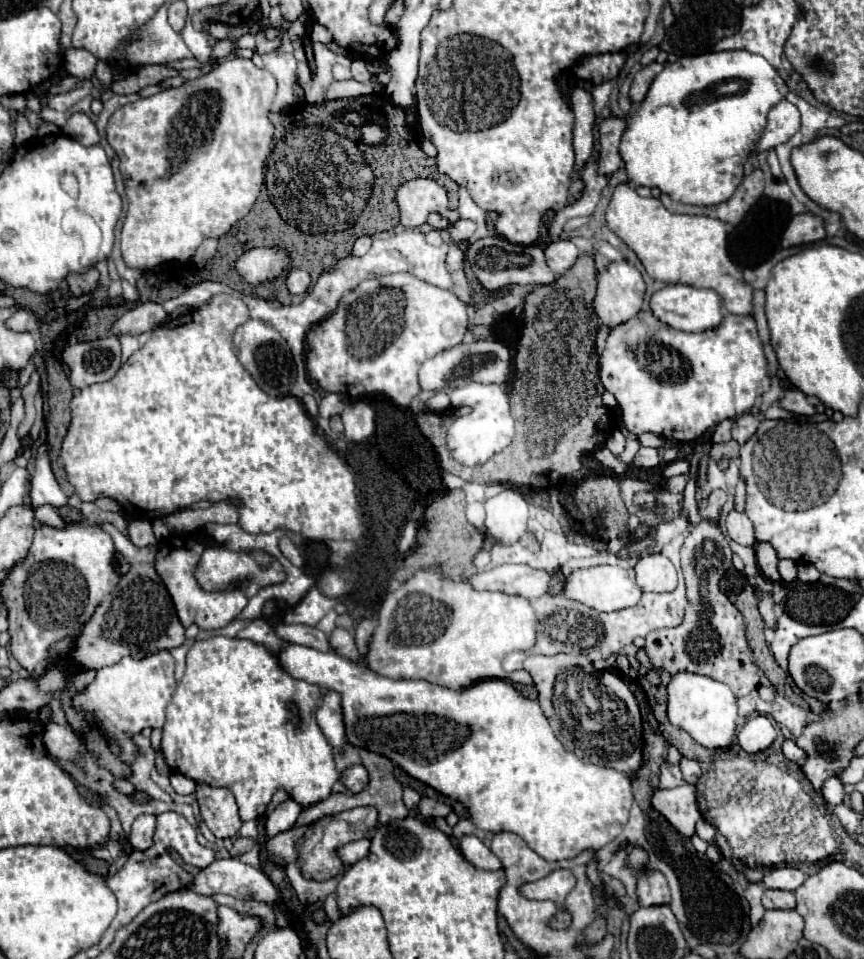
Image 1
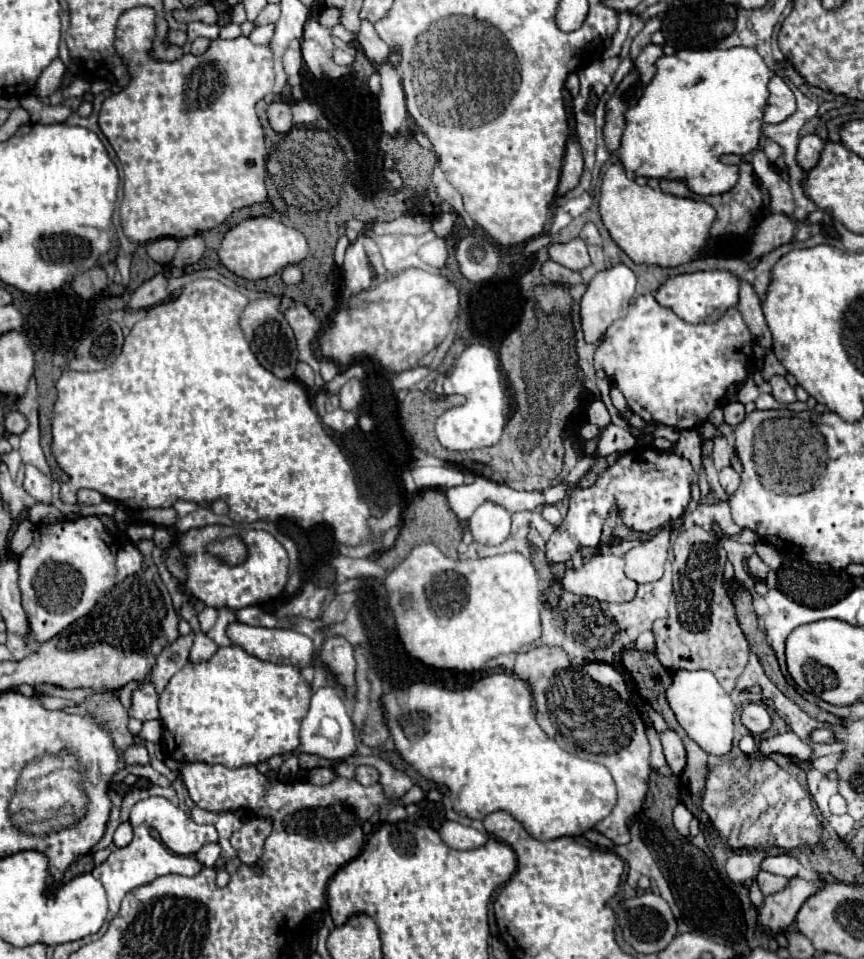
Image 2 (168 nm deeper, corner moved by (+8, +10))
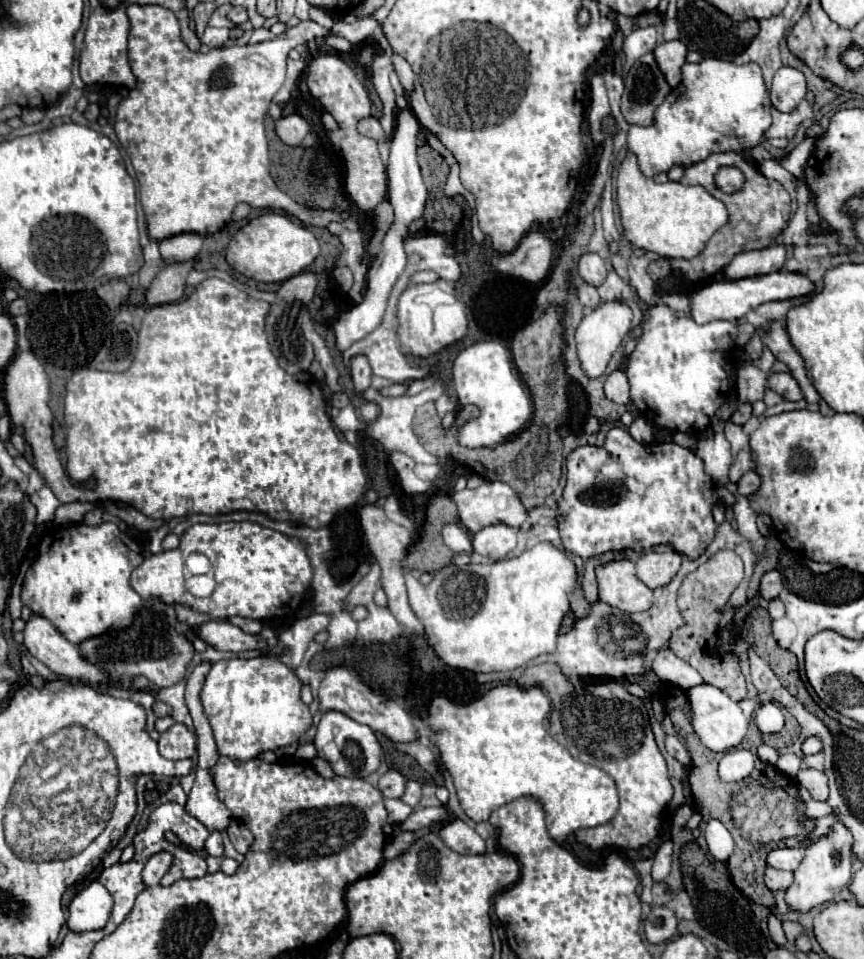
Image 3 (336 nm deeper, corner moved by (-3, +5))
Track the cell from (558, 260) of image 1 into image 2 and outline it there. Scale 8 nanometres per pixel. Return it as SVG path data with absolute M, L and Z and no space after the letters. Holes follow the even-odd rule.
M575 238L567 244L551 244L549 256L551 256L551 260L555 260L561 266L571 268L571 270L583 270L591 264L587 244L581 238Z

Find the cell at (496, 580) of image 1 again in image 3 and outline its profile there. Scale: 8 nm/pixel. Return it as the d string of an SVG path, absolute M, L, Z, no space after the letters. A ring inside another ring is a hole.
M612 427L602 447L586 445L568 453L566 467L568 483L558 503L564 519L558 527L564 549L580 559L620 549L644 551L662 543L670 543L678 553L696 559L714 539L716 525L712 519L712 505L719 501L719 497L712 479L704 473L702 459L692 449L684 449L676 443L640 445L626 429Z

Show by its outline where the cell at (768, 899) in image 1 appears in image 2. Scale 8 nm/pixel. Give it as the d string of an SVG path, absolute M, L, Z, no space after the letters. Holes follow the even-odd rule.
M761 870L759 876L757 876L757 884L759 884L759 888L763 890L763 894L769 896L769 894L775 894L775 892L783 890L783 888L787 886L787 878Z

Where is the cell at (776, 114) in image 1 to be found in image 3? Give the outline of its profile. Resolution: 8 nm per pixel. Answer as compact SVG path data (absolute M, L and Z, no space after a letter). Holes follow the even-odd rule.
M780 67L772 81L772 105L780 113L792 113L806 95L806 79L794 67Z

